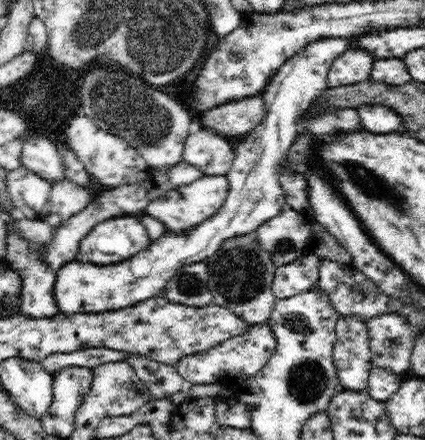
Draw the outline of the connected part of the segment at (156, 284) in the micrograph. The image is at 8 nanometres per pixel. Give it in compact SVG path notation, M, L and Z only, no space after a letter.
M388 28L362 31L359 35L323 36L322 39L308 43L302 51L282 63L261 94L266 108L262 121L238 139L234 149L235 158L228 173L225 173L229 180L229 193L218 213L192 227L190 231L164 233L148 249L138 252L125 262L112 266L96 266L76 259L65 263L62 269L55 271L54 300L58 300L58 310L62 314L101 314L122 310L161 296L169 279L182 266L208 260L221 249L226 240L258 230L265 221L280 214L288 206L280 185L278 169L289 147L295 142L300 115L323 96L334 59L357 45L362 37L381 30Z

